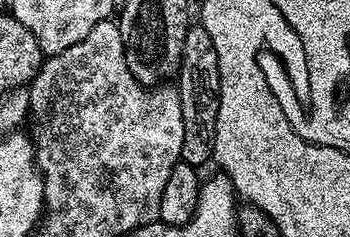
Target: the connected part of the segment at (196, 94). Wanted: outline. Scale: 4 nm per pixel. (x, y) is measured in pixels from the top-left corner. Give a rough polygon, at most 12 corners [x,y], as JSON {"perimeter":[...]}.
{"perimeter":[[188,26],[177,90],[180,160],[211,163],[219,108],[213,37]]}

